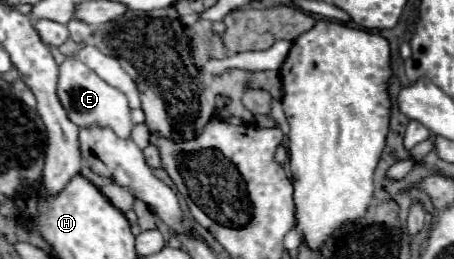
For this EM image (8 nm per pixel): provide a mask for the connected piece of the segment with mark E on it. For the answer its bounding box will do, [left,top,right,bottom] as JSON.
[58,57,132,139]

